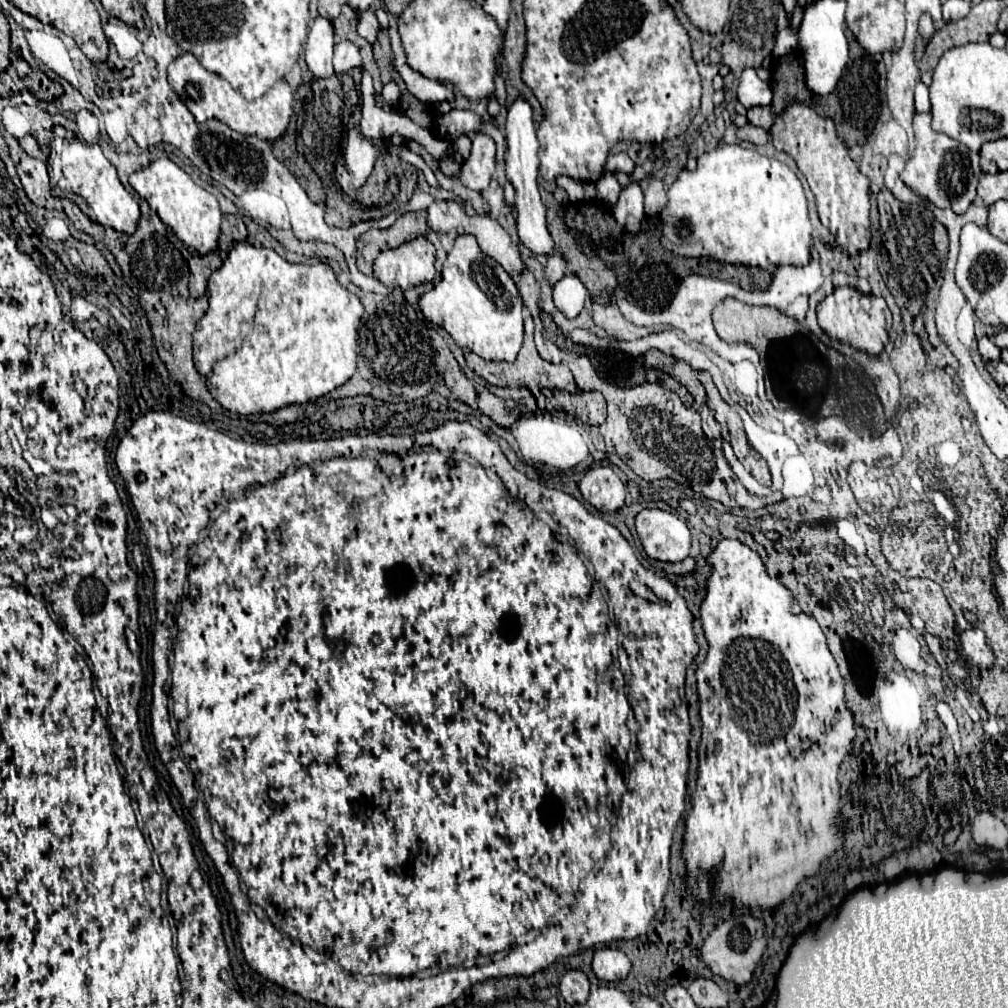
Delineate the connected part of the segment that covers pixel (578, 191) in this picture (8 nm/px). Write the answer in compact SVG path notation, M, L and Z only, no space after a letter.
M559 177L557 185L567 191L571 201L583 201L585 199L585 185L581 181L575 181L571 177Z

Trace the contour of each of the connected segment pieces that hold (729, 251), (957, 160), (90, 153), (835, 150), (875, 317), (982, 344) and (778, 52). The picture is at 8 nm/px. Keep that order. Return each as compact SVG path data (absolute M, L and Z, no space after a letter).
M723 145L723 147L717 147L709 153L703 153L699 159L697 159L697 169L695 171L689 171L689 169L683 169L675 183L669 187L667 191L667 197L669 197L669 203L667 207L661 211L661 221L663 221L663 235L669 243L663 243L665 249L669 249L671 253L675 255L683 255L683 257L713 257L717 261L725 261L725 263L737 263L737 265L753 265L753 267L769 267L771 263L773 265L807 265L811 255L809 255L809 247L811 247L811 223L809 223L809 209L807 209L807 199L805 199L805 193L803 193L803 187L801 187L801 181L797 179L797 175L781 161L773 159L773 157L765 157L765 155L759 155L757 151L751 151L751 149L743 149L739 145Z
M917 113L913 117L915 129L915 153L907 161L901 179L903 183L919 197L925 197L939 209L951 209L953 213L961 215L967 207L975 201L977 183L981 177L979 169L979 153L973 153L965 145L949 139L943 133L935 133L931 129L931 113Z
M59 125L53 129L51 147L55 149L55 153L61 155L63 177L65 177L65 183L67 183L63 187L81 199L81 203L77 203L79 209L91 221L95 221L95 223L99 223L103 227L113 227L115 231L127 233L127 235L135 233L137 221L139 221L139 201L131 193L125 191L121 181L117 179L115 167L107 161L101 147L97 143L95 145L81 143L75 137L73 131L63 129Z
M793 103L781 115L777 115L771 135L781 141L783 151L795 159L799 171L805 175L815 195L819 219L835 235L843 253L857 255L859 251L867 249L871 241L869 179L849 157L843 139L837 135L833 119L817 115L803 103Z
M837 287L831 295L827 295L817 305L817 319L821 329L831 337L839 339L841 343L849 343L855 349L861 349L869 355L881 353L887 341L887 329L891 327L891 311L883 297L865 295L855 287Z
M989 337L979 339L979 353L981 353L983 361L999 361L1001 359L1001 349Z
M787 27L787 29L783 29L783 31L777 35L772 56L777 59L781 57L781 55L789 53L789 51L791 51L791 49L795 49L795 47L797 47L797 29Z

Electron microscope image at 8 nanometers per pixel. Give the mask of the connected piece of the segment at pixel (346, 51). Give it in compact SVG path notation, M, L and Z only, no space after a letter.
M341 41L335 45L335 57L333 57L333 65L335 65L335 73L345 73L349 69L355 69L359 65L363 65L359 49L351 43L351 41Z

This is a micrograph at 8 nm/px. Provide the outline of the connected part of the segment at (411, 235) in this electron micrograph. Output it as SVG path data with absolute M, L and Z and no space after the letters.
M427 211L405 213L389 229L377 231L377 241L381 243L383 249L393 249L405 241L415 239L417 235L427 235L429 229L427 229L425 217L427 217Z

